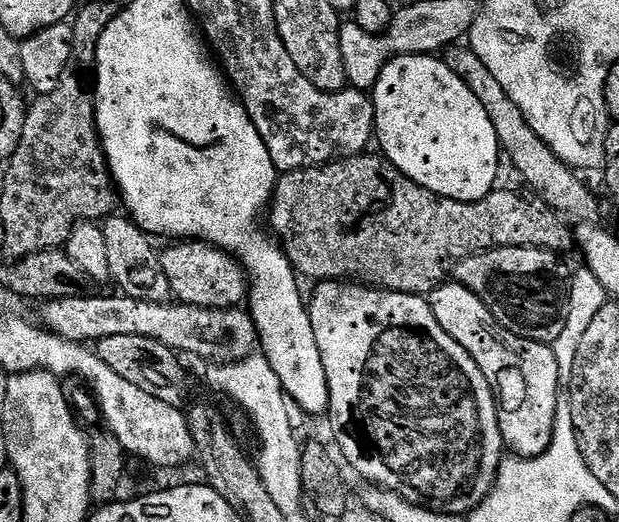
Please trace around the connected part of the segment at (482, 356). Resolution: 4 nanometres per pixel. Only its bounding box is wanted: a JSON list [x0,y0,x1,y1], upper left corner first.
[429,279,561,457]

